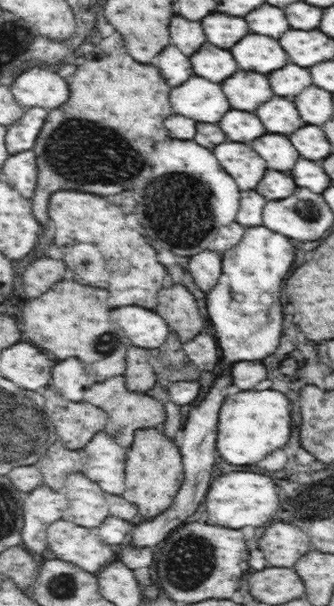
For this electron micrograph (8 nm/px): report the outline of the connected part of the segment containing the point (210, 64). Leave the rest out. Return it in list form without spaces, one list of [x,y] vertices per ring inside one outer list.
[[[205,42],[200,48],[202,52],[196,52],[189,56],[192,62],[194,75],[208,79],[213,83],[224,83],[236,71],[240,70],[234,62],[232,52],[222,48],[216,48],[210,42]]]

